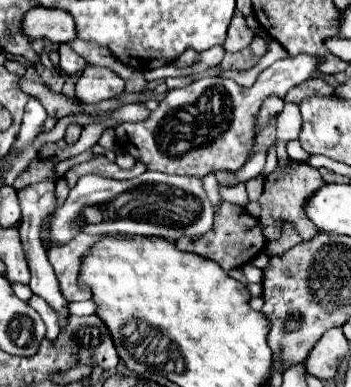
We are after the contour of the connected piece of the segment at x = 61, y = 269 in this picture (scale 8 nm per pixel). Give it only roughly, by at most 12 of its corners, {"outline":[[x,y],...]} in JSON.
{"outline":[[78,234],[48,250],[48,260],[68,302],[90,300],[76,286],[80,258],[100,236]]}

